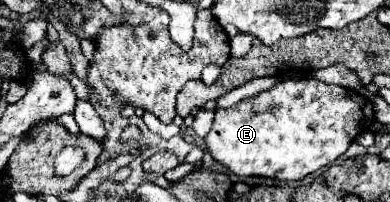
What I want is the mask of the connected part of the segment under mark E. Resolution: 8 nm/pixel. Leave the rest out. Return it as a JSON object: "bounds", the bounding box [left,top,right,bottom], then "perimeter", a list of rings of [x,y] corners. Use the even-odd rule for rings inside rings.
{"bounds":[204,78,372,182],"perimeter":[[[306,78],[306,80],[286,80],[278,82],[266,92],[258,96],[240,100],[230,108],[216,108],[212,130],[204,136],[204,142],[216,162],[226,166],[236,176],[264,176],[276,178],[282,182],[298,182],[304,176],[316,172],[332,164],[338,156],[342,156],[354,138],[370,124],[372,104],[366,98],[356,96],[348,88],[328,86],[324,82]]]}

